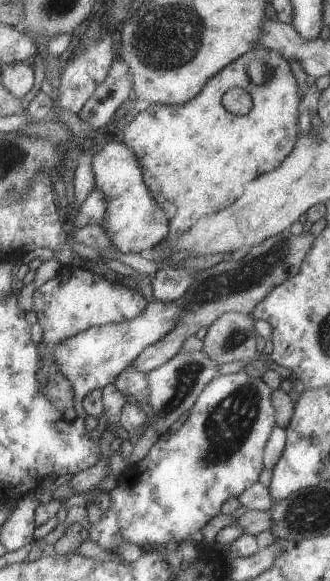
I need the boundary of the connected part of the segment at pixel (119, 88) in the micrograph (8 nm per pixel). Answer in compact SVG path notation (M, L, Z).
M118 58L111 62L104 80L95 86L90 98L79 108L77 117L93 129L103 131L119 104L132 96L130 69Z

